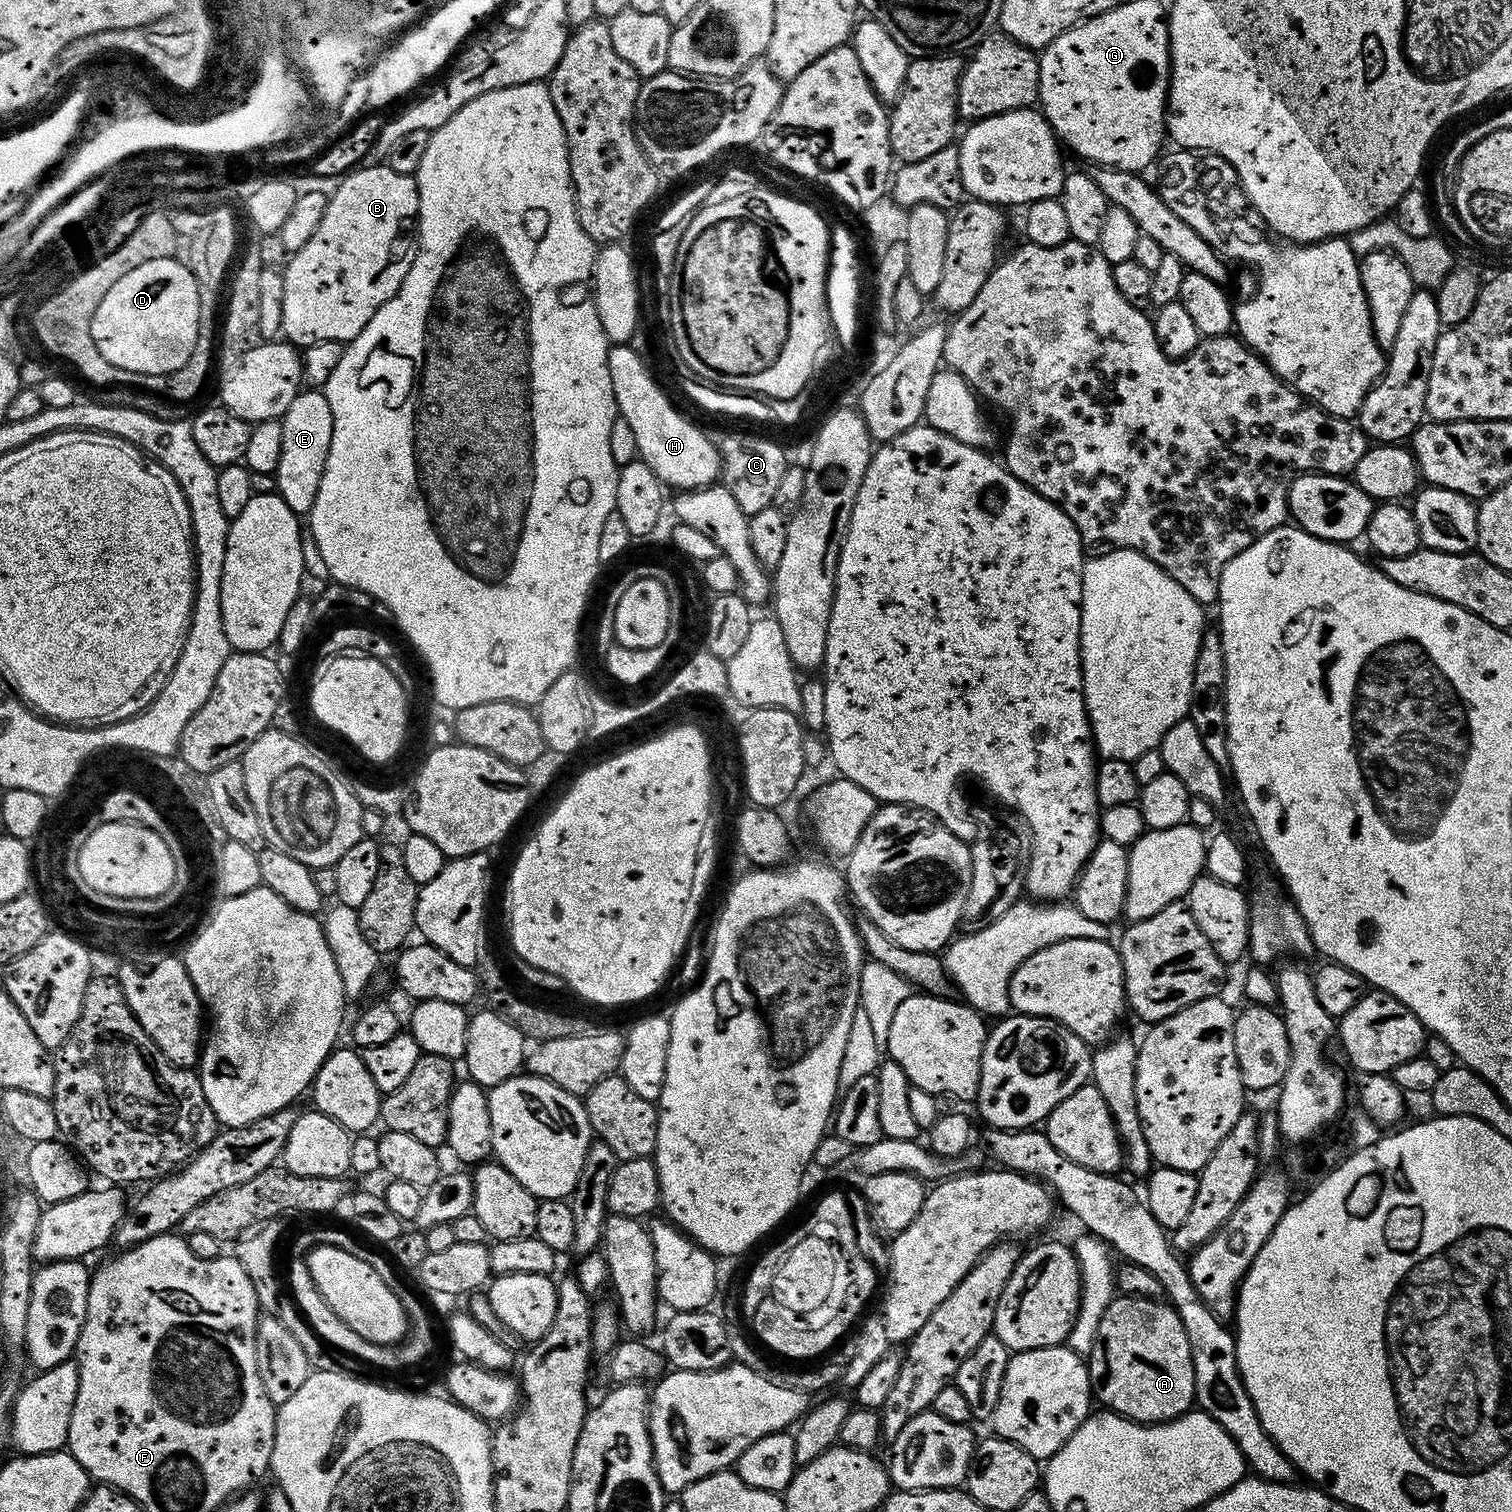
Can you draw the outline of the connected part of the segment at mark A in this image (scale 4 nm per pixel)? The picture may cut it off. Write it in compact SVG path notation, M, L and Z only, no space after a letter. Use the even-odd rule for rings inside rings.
M1121 1294L1113 1298L1106 1314L1102 1314L1102 1322L1098 1322L1098 1334L1092 1343L1092 1351L1087 1353L1086 1363L1095 1403L1103 1406L1109 1412L1117 1412L1119 1416L1125 1416L1128 1420L1136 1420L1140 1424L1162 1424L1165 1420L1173 1420L1175 1416L1184 1415L1193 1407L1196 1387L1194 1386L1194 1362L1190 1354L1190 1338L1186 1338L1182 1318L1176 1313L1176 1309L1163 1299L1148 1299L1142 1296Z

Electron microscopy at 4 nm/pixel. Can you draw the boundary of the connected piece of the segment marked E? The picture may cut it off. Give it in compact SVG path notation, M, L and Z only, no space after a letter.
M301 390L290 402L290 410L280 420L282 426L282 458L274 473L275 491L297 516L304 518L312 511L314 498L318 498L318 486L330 454L330 438L334 430L334 414L330 414L330 402L320 390Z

